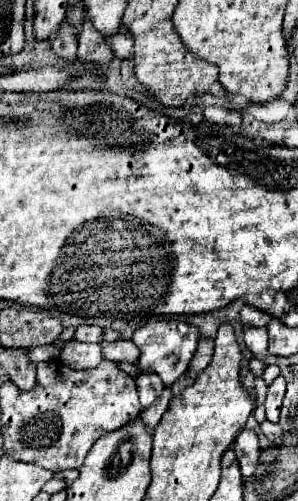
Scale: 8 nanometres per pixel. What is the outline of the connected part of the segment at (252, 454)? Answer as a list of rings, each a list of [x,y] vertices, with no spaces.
[[[243,430],[233,444],[233,452],[237,454],[243,480],[247,482],[255,474],[255,466],[259,462],[259,454],[261,454],[257,434],[253,430]]]

